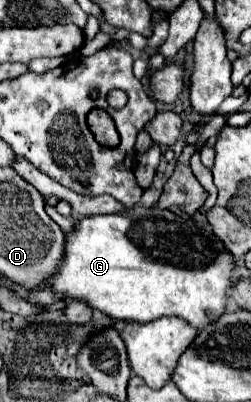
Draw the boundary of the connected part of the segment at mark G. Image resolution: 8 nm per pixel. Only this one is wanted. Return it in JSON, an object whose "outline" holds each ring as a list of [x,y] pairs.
{"outline":[[[134,205],[124,215],[94,215],[80,219],[74,233],[66,235],[66,255],[58,273],[50,279],[50,287],[56,293],[64,293],[66,299],[84,299],[92,309],[98,309],[112,319],[148,323],[172,315],[202,329],[224,313],[232,271],[234,257],[224,243],[192,217],[170,209],[144,209]]]}

